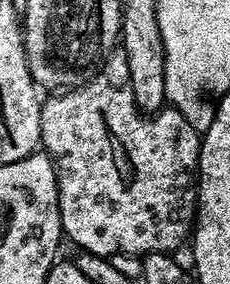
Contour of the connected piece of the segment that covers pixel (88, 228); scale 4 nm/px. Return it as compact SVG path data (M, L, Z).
M117 46L105 58L101 71L92 80L81 85L79 88L71 88L62 91L60 94L53 94L50 100L46 99L41 105L41 143L44 149L53 160L53 166L57 170L57 189L59 190L59 214L61 215L61 231L64 239L69 240L83 252L90 252L96 256L107 256L117 258L120 252L126 252L129 256L141 258L146 253L164 252L172 254L176 248L182 247L190 239L197 219L197 182L199 173L197 163L201 157L202 133L198 132L179 110L172 106L166 106L156 114L146 114L137 108L133 100L131 90L131 70L127 70L127 54L124 48Z

